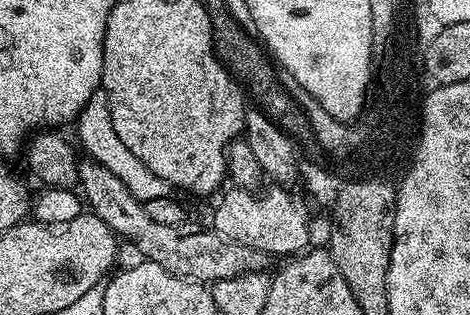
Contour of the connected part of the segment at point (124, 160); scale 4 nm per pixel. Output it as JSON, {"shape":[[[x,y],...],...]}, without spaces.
{"shape":[[[98,89],[92,96],[92,100],[88,100],[86,107],[79,112],[76,119],[76,127],[78,126],[78,138],[82,141],[82,146],[87,150],[89,157],[95,162],[99,162],[108,168],[108,172],[112,172],[120,178],[124,185],[128,188],[128,192],[132,192],[132,196],[139,202],[145,204],[156,197],[164,197],[171,193],[172,187],[164,180],[160,180],[160,176],[156,176],[156,172],[148,169],[137,156],[134,155],[123,142],[116,132],[116,128],[112,128],[112,112],[110,111],[110,95],[103,89]]]}

